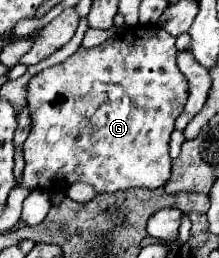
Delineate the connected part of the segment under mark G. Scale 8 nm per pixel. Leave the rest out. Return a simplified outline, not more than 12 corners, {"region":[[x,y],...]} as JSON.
{"region":[[174,37],[80,47],[26,87],[22,187],[162,187]]}

